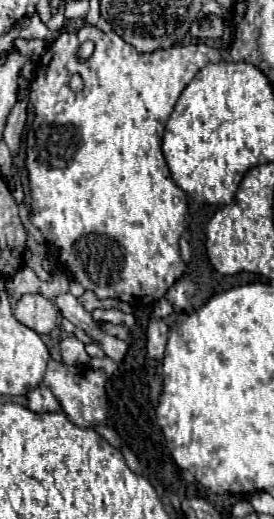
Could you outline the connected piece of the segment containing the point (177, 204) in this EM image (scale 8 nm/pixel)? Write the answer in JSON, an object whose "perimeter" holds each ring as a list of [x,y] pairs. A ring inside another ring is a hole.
{"perimeter":[[[85,26],[75,34],[63,32],[37,62],[29,88],[29,100],[35,106],[35,120],[31,124],[33,140],[27,146],[25,160],[33,200],[29,218],[45,240],[55,246],[61,266],[69,274],[73,272],[73,280],[85,290],[95,292],[99,300],[119,298],[127,304],[141,300],[141,306],[149,306],[163,298],[185,272],[185,262],[179,256],[179,236],[187,212],[187,194],[169,178],[161,140],[185,86],[203,66],[219,60],[219,50],[203,42],[137,52],[115,32],[105,34],[95,26]],[[85,40],[95,42],[95,52],[87,62],[79,62],[75,50]],[[73,74],[83,76],[85,88],[81,92],[69,88]]]}

